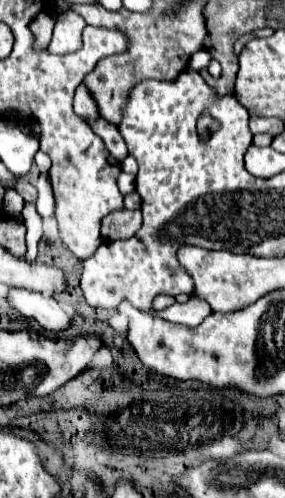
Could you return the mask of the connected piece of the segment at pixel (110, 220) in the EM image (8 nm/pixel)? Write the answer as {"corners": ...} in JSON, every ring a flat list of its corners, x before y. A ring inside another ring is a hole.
{"corners":[[121,209,121,211,109,213,107,217,103,217,101,237,105,237,107,241,127,239,127,237,131,237,131,233,135,233,139,229,139,225,141,225,141,213,139,211]]}

